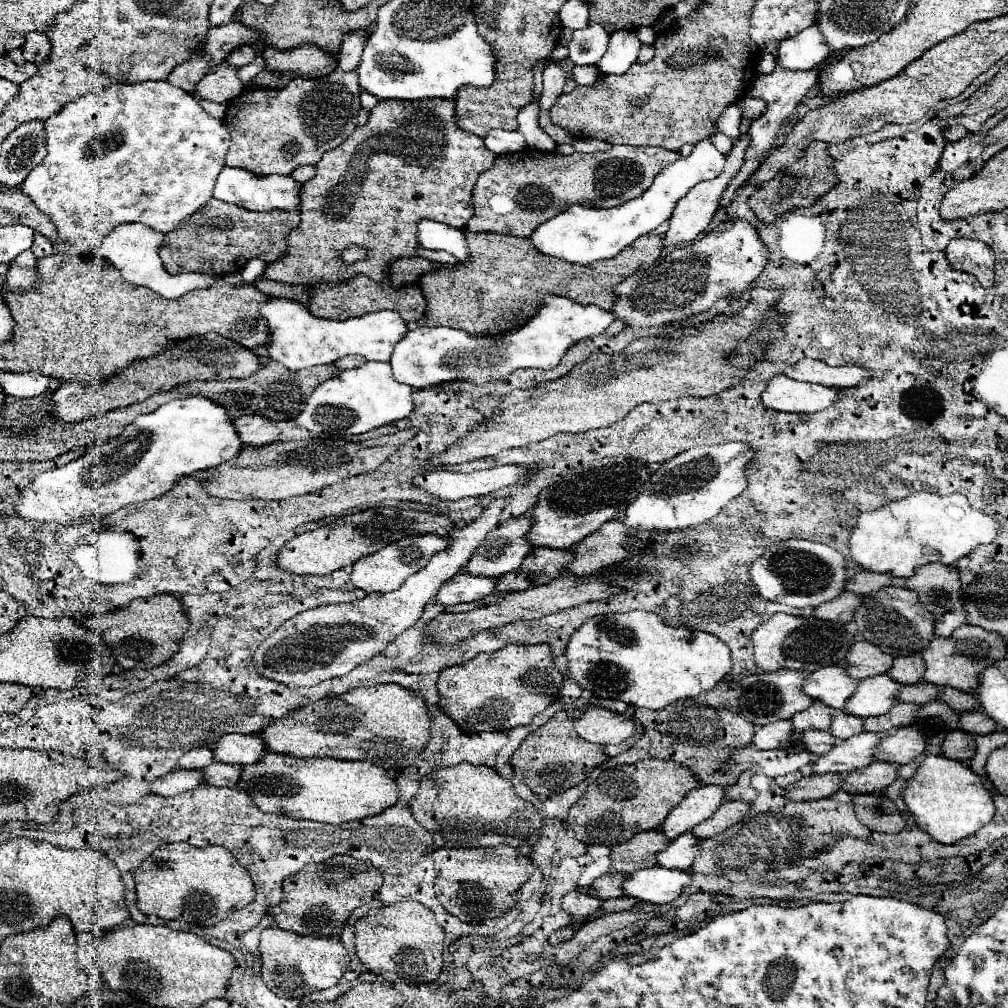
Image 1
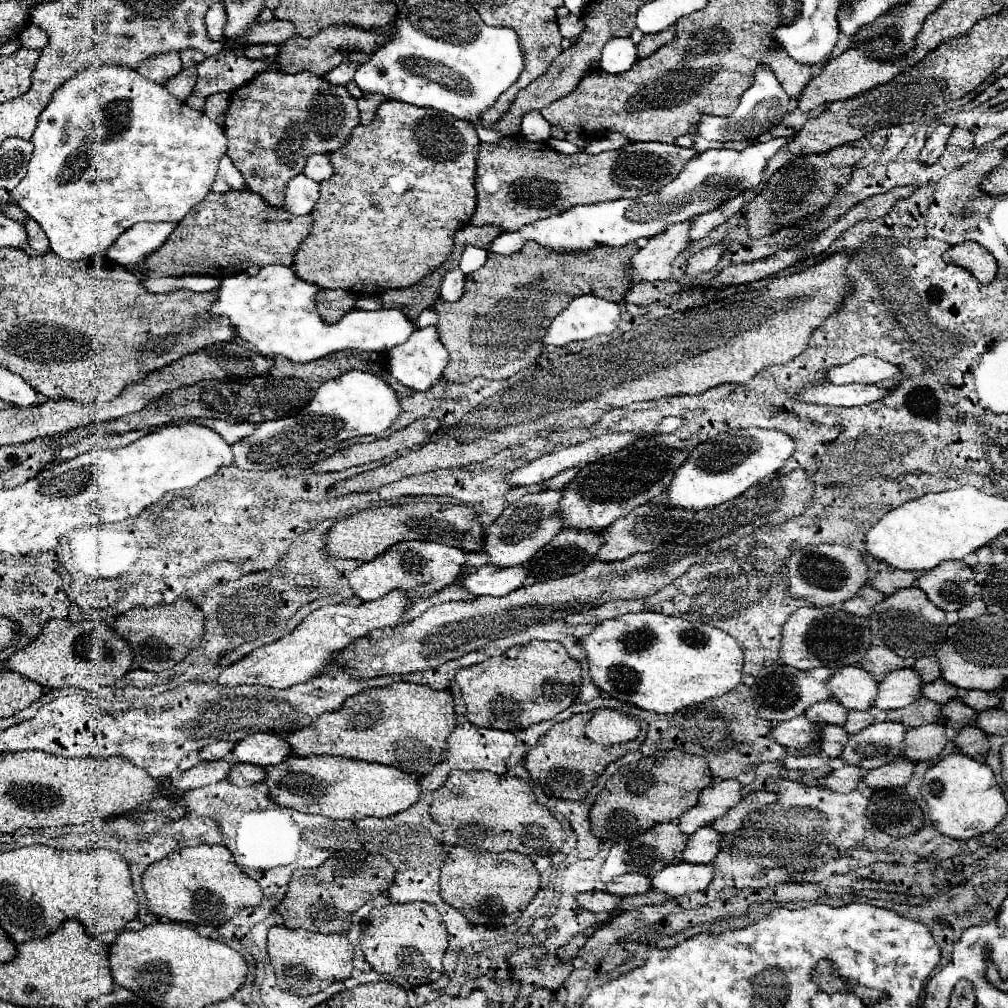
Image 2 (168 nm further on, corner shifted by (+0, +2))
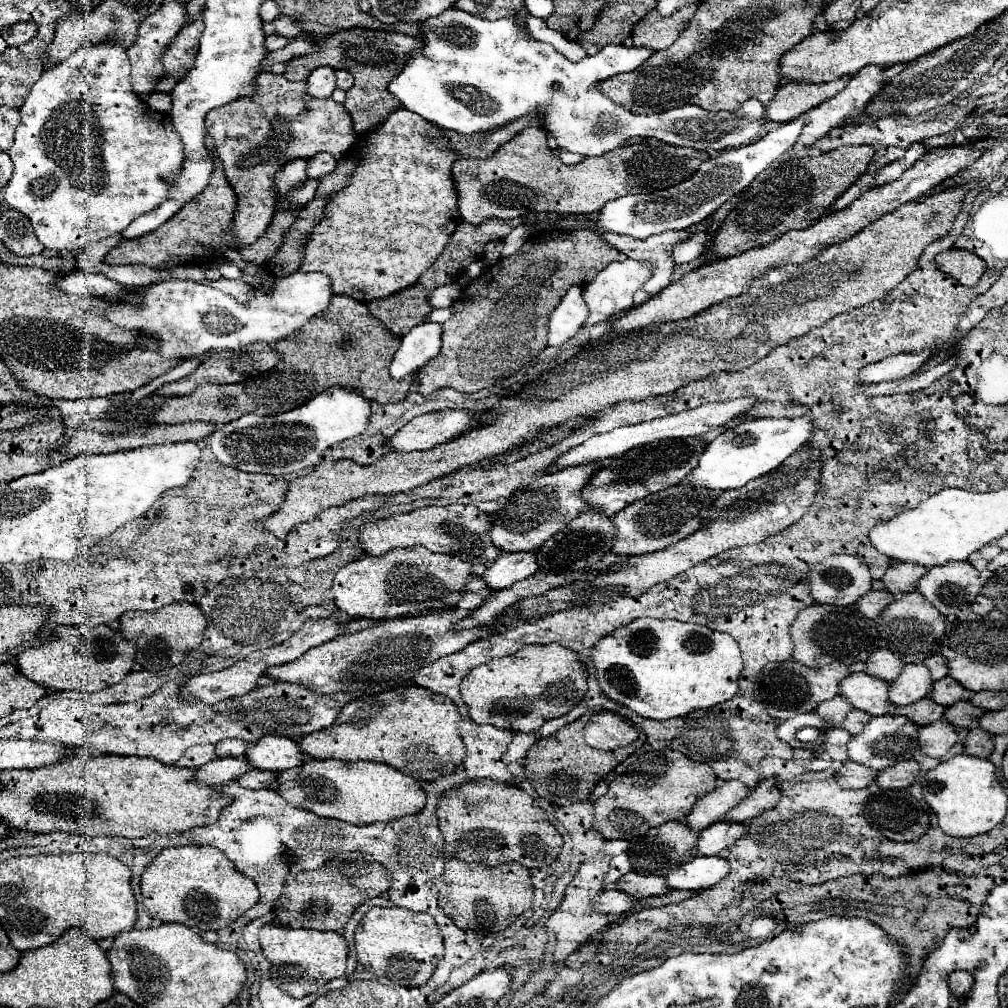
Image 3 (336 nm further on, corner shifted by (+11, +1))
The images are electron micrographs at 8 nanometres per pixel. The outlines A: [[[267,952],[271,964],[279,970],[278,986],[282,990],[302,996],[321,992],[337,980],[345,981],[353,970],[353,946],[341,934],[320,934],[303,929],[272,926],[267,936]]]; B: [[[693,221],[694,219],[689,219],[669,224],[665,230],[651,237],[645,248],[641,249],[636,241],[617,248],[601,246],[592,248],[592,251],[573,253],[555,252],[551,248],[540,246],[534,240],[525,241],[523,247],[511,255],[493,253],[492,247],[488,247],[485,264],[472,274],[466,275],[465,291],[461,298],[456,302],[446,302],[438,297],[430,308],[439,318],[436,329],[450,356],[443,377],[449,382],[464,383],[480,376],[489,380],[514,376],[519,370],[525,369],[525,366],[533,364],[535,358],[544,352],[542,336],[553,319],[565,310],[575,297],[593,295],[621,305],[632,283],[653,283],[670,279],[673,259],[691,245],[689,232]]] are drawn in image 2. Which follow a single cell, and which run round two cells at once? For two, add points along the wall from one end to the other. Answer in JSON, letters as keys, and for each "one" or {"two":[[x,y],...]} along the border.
{"A":"one","B":{"two":[[640,249],[630,260],[629,278],[632,282]]}}

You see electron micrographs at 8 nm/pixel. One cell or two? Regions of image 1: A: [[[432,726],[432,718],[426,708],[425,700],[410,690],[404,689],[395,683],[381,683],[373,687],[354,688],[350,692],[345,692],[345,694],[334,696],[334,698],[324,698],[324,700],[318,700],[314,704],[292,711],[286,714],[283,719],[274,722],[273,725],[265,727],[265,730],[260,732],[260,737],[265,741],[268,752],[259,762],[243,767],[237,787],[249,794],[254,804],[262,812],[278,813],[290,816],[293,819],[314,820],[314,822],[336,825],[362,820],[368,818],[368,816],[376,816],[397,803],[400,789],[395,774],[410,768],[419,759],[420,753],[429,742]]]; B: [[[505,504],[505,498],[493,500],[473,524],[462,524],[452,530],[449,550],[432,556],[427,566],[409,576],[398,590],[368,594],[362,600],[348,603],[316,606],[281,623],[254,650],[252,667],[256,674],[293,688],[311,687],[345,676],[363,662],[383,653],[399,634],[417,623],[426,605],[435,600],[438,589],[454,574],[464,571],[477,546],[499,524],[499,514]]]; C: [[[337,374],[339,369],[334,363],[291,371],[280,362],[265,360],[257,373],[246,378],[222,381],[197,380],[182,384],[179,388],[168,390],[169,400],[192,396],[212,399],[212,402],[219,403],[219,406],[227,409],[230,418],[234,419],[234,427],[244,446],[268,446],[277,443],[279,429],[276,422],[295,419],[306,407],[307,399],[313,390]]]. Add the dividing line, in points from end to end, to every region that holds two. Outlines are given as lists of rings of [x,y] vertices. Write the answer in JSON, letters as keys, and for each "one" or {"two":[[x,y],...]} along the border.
{"A":{"two":[[268,752],[299,757],[360,759],[371,761],[394,774]]},"B":"one","C":{"two":[[234,419],[242,414],[260,414],[275,423]]}}

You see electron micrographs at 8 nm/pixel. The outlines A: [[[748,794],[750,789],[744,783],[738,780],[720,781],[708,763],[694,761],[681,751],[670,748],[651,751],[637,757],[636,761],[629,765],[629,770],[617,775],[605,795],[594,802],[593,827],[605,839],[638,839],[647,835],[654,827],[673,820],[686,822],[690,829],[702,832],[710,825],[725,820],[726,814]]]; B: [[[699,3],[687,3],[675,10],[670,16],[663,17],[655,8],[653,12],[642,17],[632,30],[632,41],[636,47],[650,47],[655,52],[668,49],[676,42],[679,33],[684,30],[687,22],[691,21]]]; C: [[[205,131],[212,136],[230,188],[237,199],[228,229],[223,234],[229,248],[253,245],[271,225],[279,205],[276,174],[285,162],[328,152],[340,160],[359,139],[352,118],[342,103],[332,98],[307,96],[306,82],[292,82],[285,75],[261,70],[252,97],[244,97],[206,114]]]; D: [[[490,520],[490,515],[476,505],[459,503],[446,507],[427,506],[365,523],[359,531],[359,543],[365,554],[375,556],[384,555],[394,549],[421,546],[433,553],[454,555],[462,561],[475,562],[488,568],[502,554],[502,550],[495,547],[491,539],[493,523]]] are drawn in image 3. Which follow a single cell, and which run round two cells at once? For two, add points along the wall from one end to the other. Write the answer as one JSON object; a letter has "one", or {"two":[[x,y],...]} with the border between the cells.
{"A":{"two":[[720,781],[693,805],[685,817],[685,821]]},"B":"one","C":"one","D":"one"}

